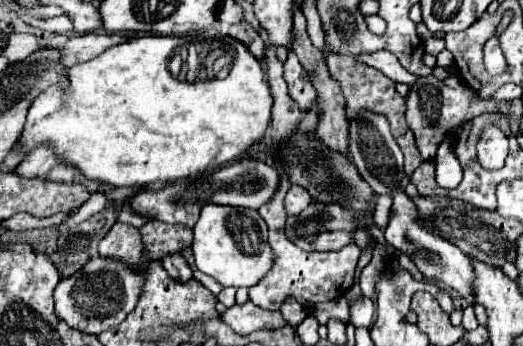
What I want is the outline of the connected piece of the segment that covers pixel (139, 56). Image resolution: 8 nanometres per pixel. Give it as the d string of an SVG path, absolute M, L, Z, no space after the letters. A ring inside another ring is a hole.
M208 30L202 34L194 34L194 36L140 36L140 38L134 38L134 40L128 40L124 44L108 48L106 52L96 56L94 60L88 60L88 62L82 62L82 64L68 68L66 74L68 74L68 82L70 82L68 86L54 84L48 90L44 90L32 102L32 106L28 108L26 126L24 126L16 146L26 146L24 154L30 154L40 144L50 144L54 150L54 156L60 162L72 164L76 170L82 172L82 176L86 176L94 182L100 182L100 184L108 184L112 188L148 186L156 180L174 182L174 180L196 176L196 174L202 174L204 170L214 170L222 164L228 164L230 160L236 160L240 154L244 154L252 144L262 140L262 136L268 128L268 122L270 122L270 114L272 114L272 94L268 88L268 82L264 80L264 70L262 70L260 60L256 60L248 52L248 48L244 48L244 44L240 44L238 40L230 40L230 36L222 36L216 30ZM174 54L176 54L176 62L180 62L176 78L168 72L168 56L174 56ZM188 62L192 62L192 76L190 76L190 70L186 74Z

